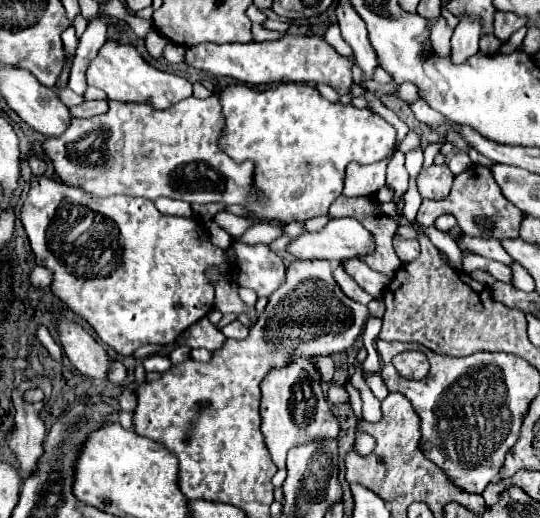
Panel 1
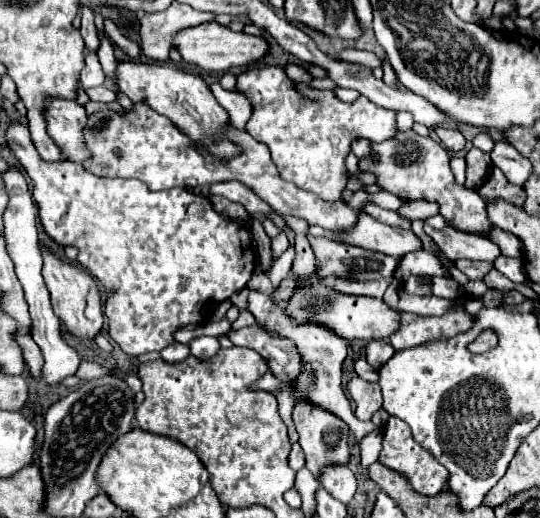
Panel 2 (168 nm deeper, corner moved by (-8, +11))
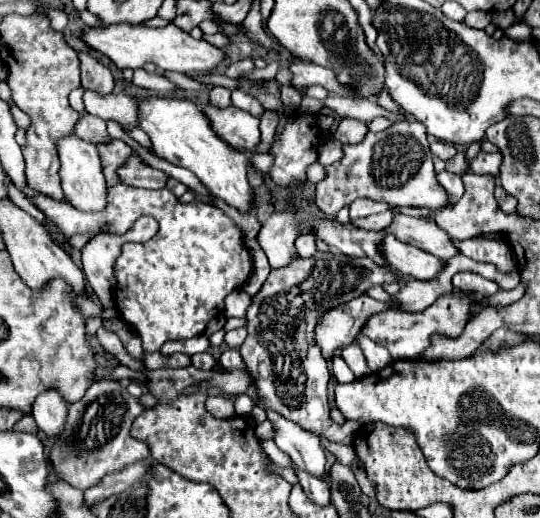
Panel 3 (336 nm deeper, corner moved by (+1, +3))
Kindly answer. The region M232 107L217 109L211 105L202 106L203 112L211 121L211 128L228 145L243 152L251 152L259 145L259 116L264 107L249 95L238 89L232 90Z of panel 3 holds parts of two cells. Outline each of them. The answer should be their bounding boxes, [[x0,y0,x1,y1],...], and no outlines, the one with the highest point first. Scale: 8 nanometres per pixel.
[[231,89,264,117],[202,105,260,152]]

